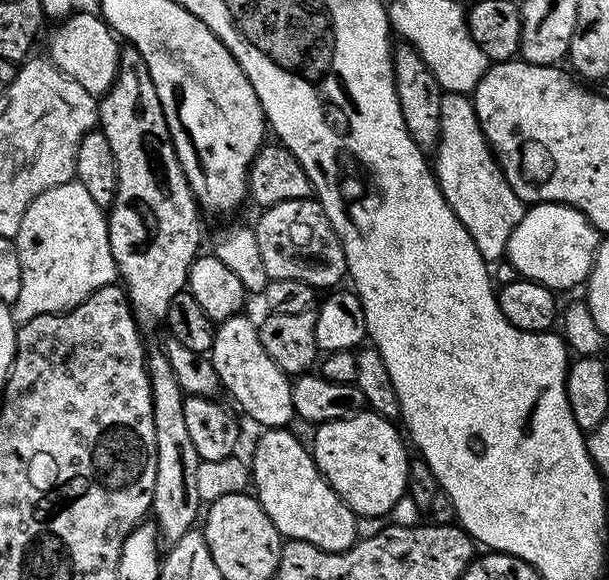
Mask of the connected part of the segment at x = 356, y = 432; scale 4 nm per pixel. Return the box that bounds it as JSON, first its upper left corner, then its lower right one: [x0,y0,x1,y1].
[311,410,411,517]

